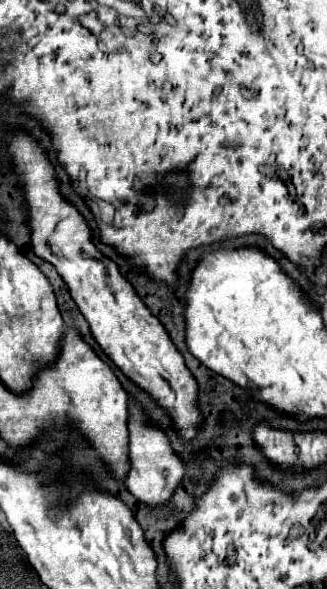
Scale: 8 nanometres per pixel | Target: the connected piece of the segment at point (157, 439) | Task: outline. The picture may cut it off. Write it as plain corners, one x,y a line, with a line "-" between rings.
129,399
129,457
131,457
131,471
125,477
125,485
135,499
149,507
159,507
167,503
175,489
181,485
185,469
181,459
173,453
167,435
161,429
155,429
145,423
143,409

